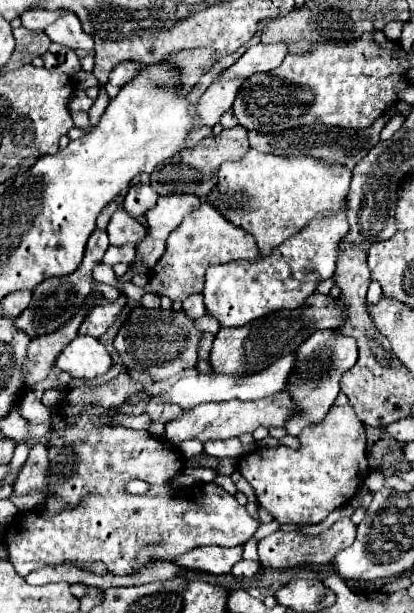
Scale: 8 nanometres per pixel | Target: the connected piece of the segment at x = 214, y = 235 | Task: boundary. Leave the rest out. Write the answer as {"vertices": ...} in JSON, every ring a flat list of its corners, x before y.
{"vertices":[[202,203,200,209,192,211,184,217,184,221,170,233,166,241,166,251,160,257,160,261,150,271,150,281,144,287,136,287,134,283,123,283,116,277,113,268,104,263,98,264,93,269,93,279,103,282,126,293,130,301,140,301,146,293,154,293,160,297,170,297,172,301,184,301,186,297,194,293,202,293,204,289,204,275,210,265,222,265,222,263,236,263,236,261,258,261,258,245,256,239,232,225,224,215,220,215,210,203]]}

